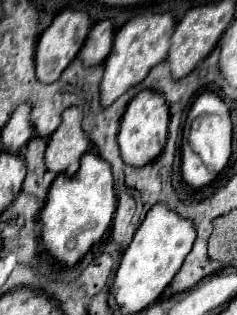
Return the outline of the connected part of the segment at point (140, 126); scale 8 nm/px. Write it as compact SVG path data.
M140 91L126 107L126 113L120 123L118 145L120 145L122 159L132 167L144 167L152 163L166 145L168 121L170 121L170 113L166 101L156 91Z

